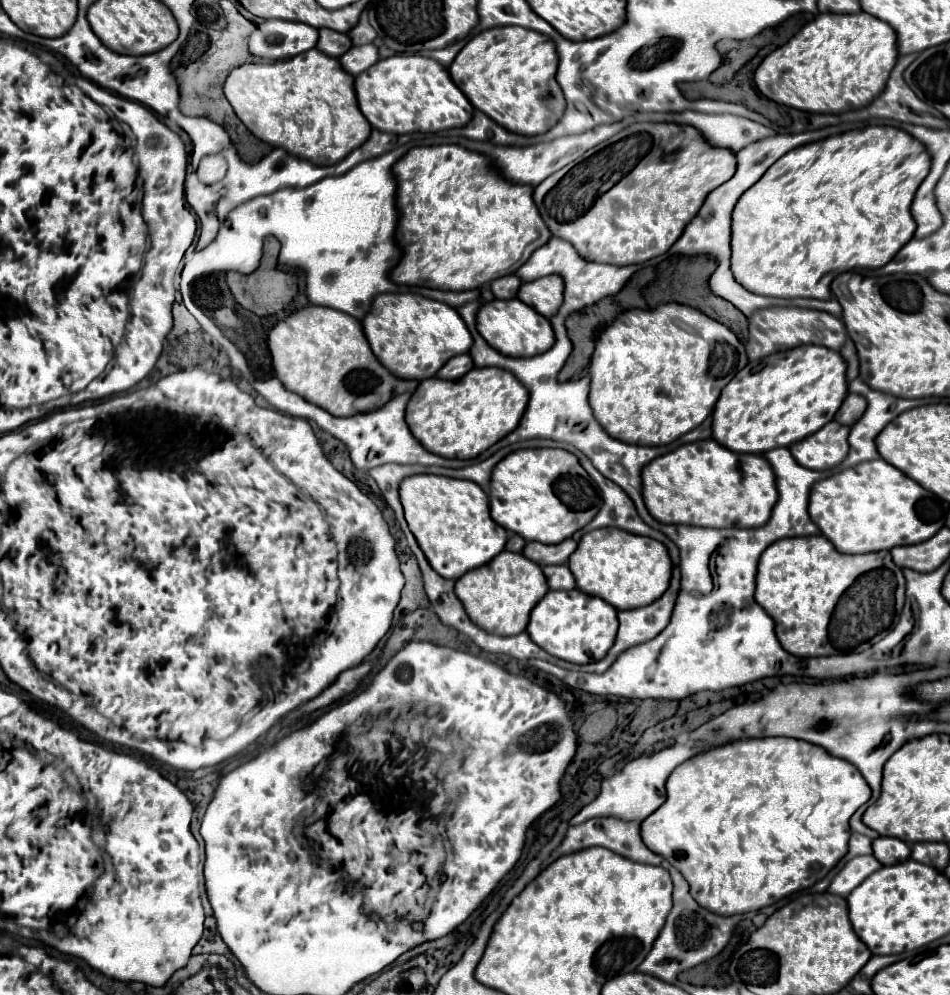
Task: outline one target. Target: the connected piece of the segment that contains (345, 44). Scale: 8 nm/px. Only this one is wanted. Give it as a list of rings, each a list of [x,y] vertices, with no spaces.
[[[319,28],[319,42],[317,42],[317,48],[333,58],[339,58],[343,56],[349,48],[353,46],[351,38],[347,34],[341,34],[341,32],[333,32],[329,28]]]

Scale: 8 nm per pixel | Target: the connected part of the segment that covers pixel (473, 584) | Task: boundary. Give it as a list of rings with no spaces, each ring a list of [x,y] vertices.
[[[503,550],[489,564],[469,570],[455,582],[455,594],[463,602],[469,618],[491,634],[513,636],[521,634],[527,628],[529,614],[535,604],[547,594],[547,580],[533,560],[523,554],[513,554]]]

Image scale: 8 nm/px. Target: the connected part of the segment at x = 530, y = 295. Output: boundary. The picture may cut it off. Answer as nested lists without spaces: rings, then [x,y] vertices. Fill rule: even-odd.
[[[551,274],[537,278],[533,282],[525,282],[521,284],[517,298],[535,308],[537,312],[541,312],[541,316],[551,318],[557,314],[563,302],[563,280],[561,276]]]

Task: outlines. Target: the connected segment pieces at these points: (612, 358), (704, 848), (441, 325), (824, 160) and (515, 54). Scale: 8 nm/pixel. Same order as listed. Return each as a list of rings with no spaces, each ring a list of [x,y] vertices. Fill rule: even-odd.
[[[663,304],[655,310],[627,310],[599,336],[589,364],[589,404],[603,430],[627,444],[661,446],[697,428],[711,412],[731,378],[747,364],[737,336],[713,318],[681,304]]]
[[[743,738],[737,742],[729,742],[717,748],[711,748],[707,752],[701,752],[693,756],[691,760],[683,762],[673,770],[673,774],[667,780],[667,800],[661,808],[657,808],[649,818],[641,822],[641,838],[645,846],[651,852],[657,852],[659,856],[665,856],[669,864],[673,864],[689,882],[691,896],[701,904],[701,908],[711,910],[719,916],[733,916],[733,914],[745,914],[745,912],[757,912],[765,906],[775,904],[777,900],[813,886],[815,882],[823,880],[829,870],[847,854],[847,842],[851,836],[849,818],[855,814],[859,806],[863,806],[871,798],[871,788],[865,784],[865,778],[857,768],[841,758],[833,758],[823,748],[817,748],[813,744],[793,740],[793,738]]]
[[[381,294],[361,322],[377,360],[401,380],[433,378],[453,356],[469,352],[473,338],[455,308],[419,294]]]
[[[867,126],[863,130],[851,130],[845,134],[837,134],[819,142],[811,142],[805,146],[799,146],[785,156],[781,156],[765,174],[763,178],[753,184],[735,204],[733,210],[733,222],[731,222],[731,270],[735,280],[743,286],[749,288],[749,292],[759,294],[759,296],[775,296],[775,298],[817,298],[817,300],[829,300],[829,284],[833,278],[845,270],[856,268],[881,268],[885,266],[915,234],[915,220],[911,216],[911,202],[915,196],[915,190],[919,184],[925,180],[929,174],[931,158],[925,150],[925,146],[909,136],[907,132],[893,128],[893,126]]]
[[[501,26],[501,28],[483,30],[475,38],[471,38],[449,66],[449,74],[453,82],[465,92],[465,96],[469,96],[469,102],[477,110],[485,112],[499,126],[515,134],[537,136],[553,128],[553,124],[557,124],[557,120],[561,120],[565,112],[565,98],[555,80],[557,64],[559,58],[557,58],[555,42],[549,36],[521,26]]]

